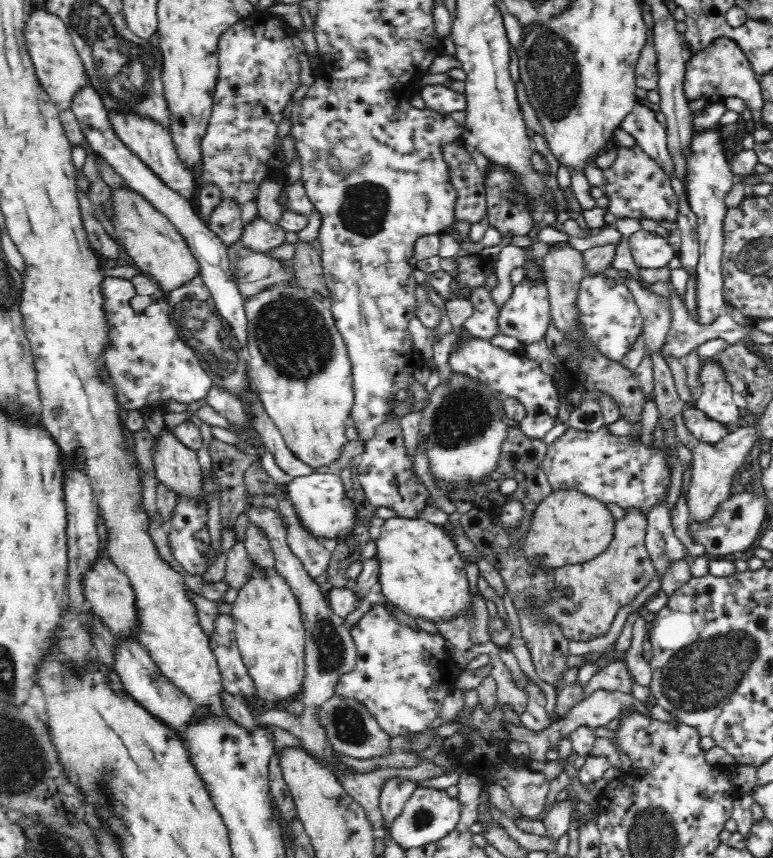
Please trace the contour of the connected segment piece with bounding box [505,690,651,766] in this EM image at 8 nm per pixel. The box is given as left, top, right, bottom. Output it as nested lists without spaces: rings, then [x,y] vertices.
[[[598,690],[591,694],[585,701],[582,701],[578,706],[571,710],[571,713],[562,720],[557,720],[551,724],[548,731],[542,731],[534,733],[528,729],[518,729],[514,725],[505,726],[505,736],[509,736],[515,741],[524,741],[529,744],[529,749],[531,750],[532,759],[537,763],[545,765],[548,760],[546,759],[547,748],[552,744],[556,743],[558,740],[564,740],[564,738],[569,738],[570,733],[574,732],[578,727],[600,727],[606,726],[608,722],[612,722],[614,718],[620,717],[624,711],[629,707],[634,706],[636,710],[644,715],[645,717],[650,717],[649,711],[644,703],[636,699],[632,693],[624,693],[621,691],[604,691]]]

